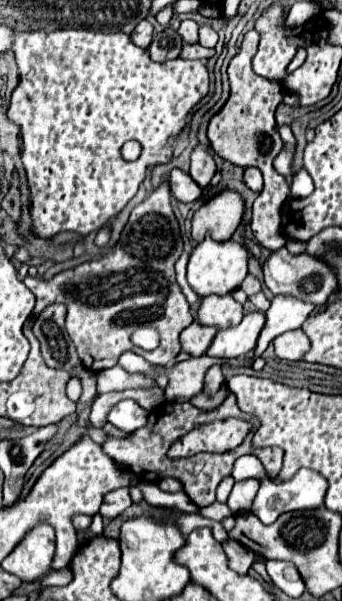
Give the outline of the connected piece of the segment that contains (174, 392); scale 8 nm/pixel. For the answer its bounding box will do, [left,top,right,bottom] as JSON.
[154,356,224,402]

